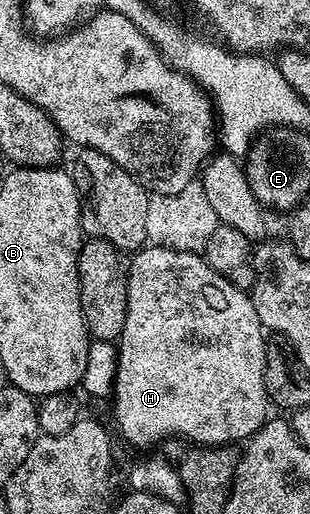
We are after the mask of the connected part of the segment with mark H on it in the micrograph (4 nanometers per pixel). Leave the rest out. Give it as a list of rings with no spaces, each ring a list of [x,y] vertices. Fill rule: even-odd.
[[[147,244],[132,258],[135,259],[129,262],[129,269],[126,271],[127,311],[125,328],[117,340],[119,355],[113,387],[115,426],[119,429],[120,436],[131,446],[151,446],[154,442],[161,441],[166,434],[180,434],[181,437],[188,438],[191,444],[205,446],[225,446],[250,439],[251,435],[260,430],[269,418],[269,413],[267,414],[269,399],[265,388],[265,360],[269,346],[268,343],[263,343],[265,327],[259,321],[250,293],[237,289],[233,284],[229,284],[229,280],[217,276],[217,272],[213,272],[213,268],[209,268],[207,261],[198,253],[176,252],[171,247]]]

